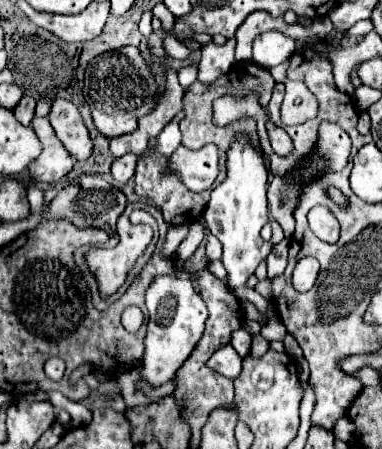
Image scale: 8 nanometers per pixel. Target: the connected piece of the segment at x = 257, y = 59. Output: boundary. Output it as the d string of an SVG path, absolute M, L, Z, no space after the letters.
M264 32L252 44L252 62L265 69L282 64L296 50L296 42L282 32Z

